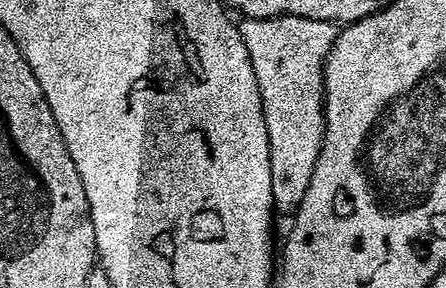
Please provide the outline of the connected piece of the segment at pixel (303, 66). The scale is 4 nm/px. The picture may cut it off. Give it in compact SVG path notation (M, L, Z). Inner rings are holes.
M273 16L272 18L246 18L238 24L238 33L248 46L248 58L252 58L252 70L262 99L264 122L268 126L268 154L272 170L272 198L279 213L293 214L298 211L308 182L312 182L312 170L316 170L316 158L320 158L324 121L322 118L322 69L336 42L339 25L328 20L309 20L303 16Z

